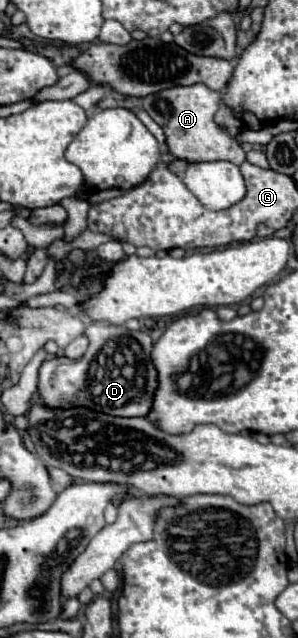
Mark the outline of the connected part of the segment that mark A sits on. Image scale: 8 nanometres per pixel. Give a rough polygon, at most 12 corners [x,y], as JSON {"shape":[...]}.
{"shape":[[203,83],[141,101],[167,147],[189,163],[245,161],[215,123],[221,93]]}

